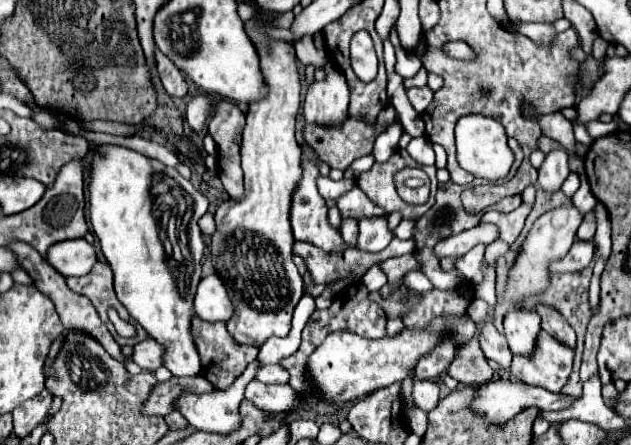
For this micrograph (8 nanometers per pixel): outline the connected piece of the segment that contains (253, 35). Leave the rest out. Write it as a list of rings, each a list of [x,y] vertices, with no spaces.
[[[246,20],[244,28],[258,50],[268,94],[248,106],[242,140],[244,196],[240,200],[230,198],[216,210],[216,232],[210,240],[210,252],[212,264],[236,308],[232,320],[226,322],[230,336],[240,344],[260,348],[268,338],[290,332],[292,312],[304,294],[302,276],[292,262],[294,236],[288,224],[292,188],[296,188],[302,176],[302,150],[294,138],[294,122],[300,108],[300,74],[294,46],[260,30],[272,28],[272,24]]]

